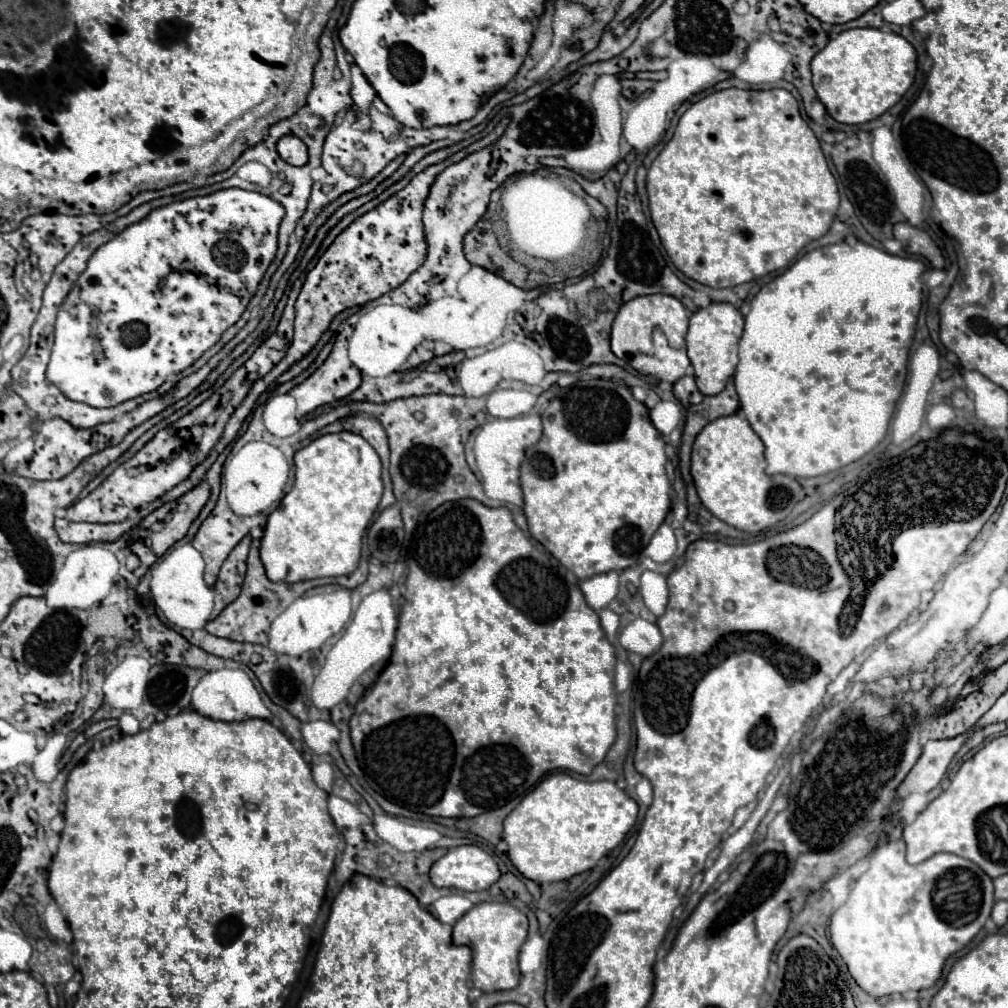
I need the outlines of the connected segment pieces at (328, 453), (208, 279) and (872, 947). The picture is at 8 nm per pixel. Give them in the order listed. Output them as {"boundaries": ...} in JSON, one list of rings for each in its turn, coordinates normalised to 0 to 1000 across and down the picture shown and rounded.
{"boundaries":[[[[334,429],[293,448],[293,480],[267,510],[259,534],[259,558],[271,577],[340,571],[354,563],[358,536],[380,490],[374,448],[354,431]]],[[[225,187],[225,188],[211,190],[207,194],[193,194],[193,196],[186,196],[186,198],[178,198],[178,200],[170,200],[166,204],[154,206],[140,220],[126,224],[122,230],[118,230],[114,236],[110,236],[108,240],[104,240],[102,244],[98,244],[92,250],[90,258],[86,260],[84,270],[78,274],[76,280],[80,284],[82,302],[70,306],[70,308],[61,308],[57,321],[55,321],[55,341],[53,341],[53,349],[51,349],[51,359],[47,363],[47,377],[53,379],[55,383],[59,383],[61,389],[64,393],[68,393],[70,397],[84,399],[94,405],[116,403],[128,395],[156,387],[166,377],[168,371],[176,371],[176,369],[184,367],[186,363],[189,363],[203,347],[207,347],[219,335],[219,331],[227,323],[231,323],[239,315],[239,312],[243,310],[251,290],[255,288],[265,264],[269,262],[269,258],[275,250],[275,226],[277,226],[277,220],[281,218],[281,214],[283,214],[283,208],[279,206],[279,202],[275,202],[267,194],[263,194],[259,190],[239,188],[239,187]]],[[[888,833],[888,835],[878,835],[874,837],[868,847],[864,849],[864,859],[862,863],[848,875],[840,895],[828,903],[828,907],[824,909],[824,917],[822,917],[822,925],[824,925],[824,935],[830,940],[830,944],[834,946],[836,954],[840,956],[842,966],[848,970],[848,974],[864,988],[884,988],[884,986],[898,986],[902,982],[916,982],[916,980],[924,980],[936,966],[938,954],[941,948],[945,948],[947,944],[955,942],[975,921],[977,913],[983,907],[983,901],[987,897],[987,889],[985,889],[985,873],[963,853],[953,851],[949,847],[928,847],[922,853],[914,855],[914,857],[900,857],[898,853],[898,835],[896,833]]]]}

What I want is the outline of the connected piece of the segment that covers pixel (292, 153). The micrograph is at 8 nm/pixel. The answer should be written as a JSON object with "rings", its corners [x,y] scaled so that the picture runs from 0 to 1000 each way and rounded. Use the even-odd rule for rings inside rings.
{"rings":[[[289,133],[281,135],[275,141],[275,151],[289,165],[305,163],[305,147],[303,147],[303,143],[295,135],[289,135]]]}

